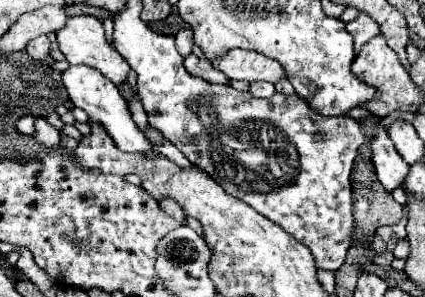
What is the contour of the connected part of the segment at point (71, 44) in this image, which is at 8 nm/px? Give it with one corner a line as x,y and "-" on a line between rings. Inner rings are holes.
72,17
68,21
68,25
64,29
60,29
56,33
58,37
58,47
60,51
66,55
66,61
70,65
88,65
92,69
98,69
100,73
104,73
114,85
122,85
126,83
128,79
128,73
130,73
130,65
122,59
122,55
106,41
106,35
104,35
104,27
102,23
96,19
96,17

